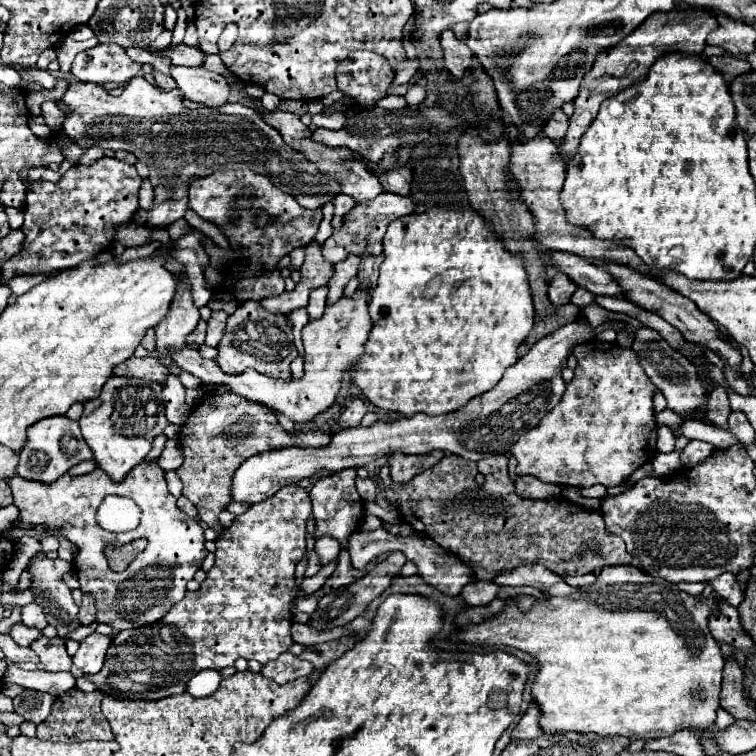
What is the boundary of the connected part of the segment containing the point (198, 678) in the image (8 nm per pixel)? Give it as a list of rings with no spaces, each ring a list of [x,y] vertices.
[[[201,670],[189,680],[187,692],[195,698],[205,698],[215,694],[215,690],[219,688],[219,682],[221,682],[221,674],[217,670]]]

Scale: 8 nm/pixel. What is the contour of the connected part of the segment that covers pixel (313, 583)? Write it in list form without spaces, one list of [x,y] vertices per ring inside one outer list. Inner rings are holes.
[[[333,562],[333,564],[329,564],[329,566],[323,566],[323,568],[321,568],[315,576],[311,576],[311,578],[303,578],[301,590],[305,590],[305,592],[315,592],[315,590],[319,590],[319,588],[325,584],[325,580],[333,574],[335,566],[337,566],[337,562]]]

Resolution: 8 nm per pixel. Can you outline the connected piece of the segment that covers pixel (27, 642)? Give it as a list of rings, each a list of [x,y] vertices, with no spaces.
[[[15,624],[9,634],[11,634],[11,638],[13,638],[19,646],[31,646],[31,642],[35,642],[39,636],[43,636],[41,630],[37,630],[37,628],[27,628],[27,626],[23,626],[23,624]]]

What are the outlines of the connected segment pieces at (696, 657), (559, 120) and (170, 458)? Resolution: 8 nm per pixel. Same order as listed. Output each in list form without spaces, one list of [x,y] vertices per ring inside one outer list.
[[[617,564],[605,566],[597,582],[585,590],[563,598],[547,598],[547,602],[537,600],[527,612],[507,602],[503,612],[465,628],[453,640],[481,646],[515,646],[539,660],[541,668],[533,684],[533,700],[543,712],[541,728],[545,734],[575,730],[583,734],[595,732],[603,738],[661,738],[683,728],[705,730],[715,724],[725,658],[709,632],[709,616],[719,610],[719,600],[723,598],[717,594],[691,596],[679,590],[677,584],[655,578],[637,566]]]
[[[557,110],[549,120],[547,120],[547,126],[545,126],[545,136],[551,138],[553,142],[561,142],[565,138],[565,132],[567,132],[567,126],[569,126],[569,118],[565,116],[563,110]]]
[[[167,440],[161,456],[157,458],[157,464],[163,470],[177,470],[183,464],[183,454],[181,454],[181,444],[179,440]]]

